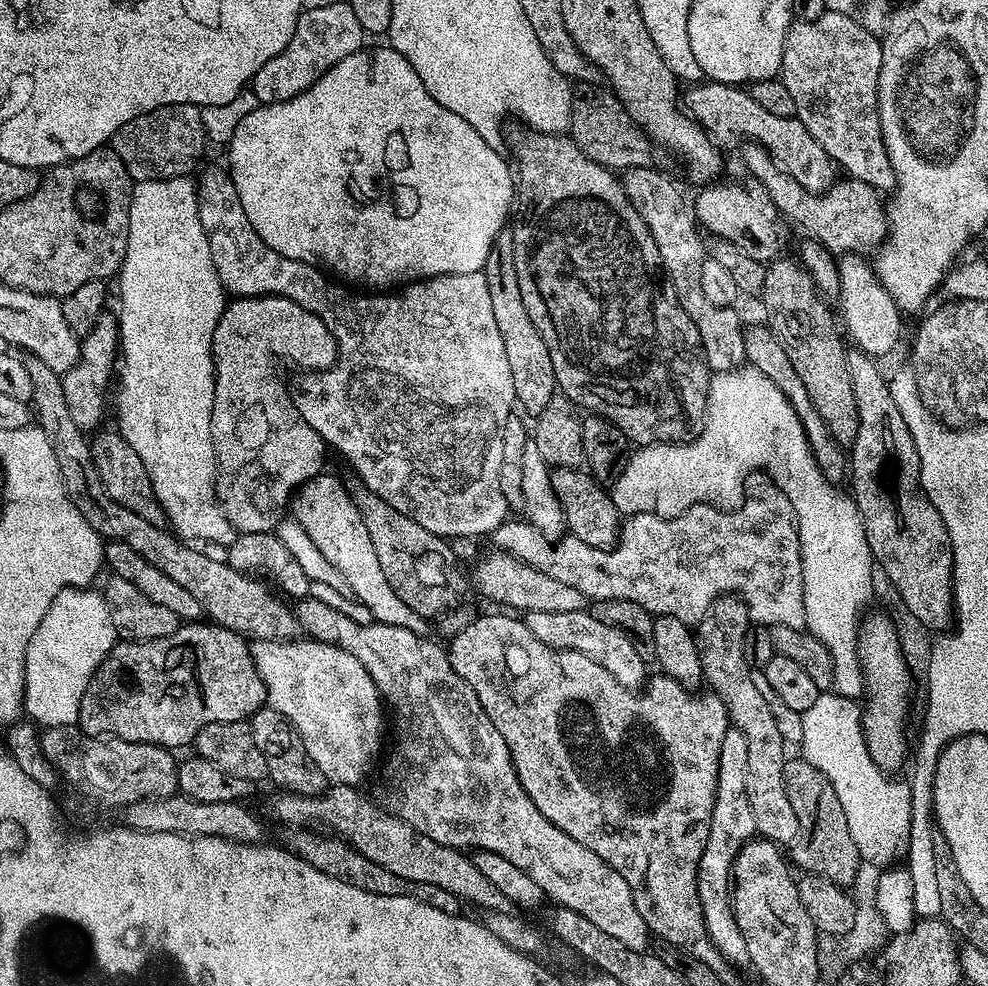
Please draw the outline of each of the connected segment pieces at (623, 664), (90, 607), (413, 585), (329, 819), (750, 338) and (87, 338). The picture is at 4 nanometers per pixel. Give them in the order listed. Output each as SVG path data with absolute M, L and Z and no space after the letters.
M538 610L523 613L522 619L530 630L530 634L534 634L534 638L546 642L546 646L551 648L582 653L587 659L598 662L598 666L610 670L610 674L614 674L614 678L618 678L622 686L639 689L645 683L644 664L646 660L636 649L636 644L622 630L598 622L598 618L594 618L591 611L546 614L546 610Z
M69 586L60 591L28 643L24 659L24 709L41 727L79 721L86 686L117 643L109 607L103 595L92 590L88 586Z
M359 478L349 479L346 487L358 514L362 514L374 554L378 554L378 566L382 566L382 574L386 574L386 582L390 582L394 594L398 594L414 614L425 618L440 616L447 608L454 607L464 592L466 572L460 569L456 552L448 545L451 543L443 536L430 534L430 530L422 530L422 526L406 518L406 514L398 514L394 506L382 502Z
M334 784L324 789L319 796L303 796L293 792L281 791L272 800L272 812L292 830L304 830L309 826L319 826L339 839L345 840L370 862L378 862L390 874L406 878L410 882L442 886L461 900L488 912L507 912L510 905L505 896L477 870L471 855L458 848L447 848L414 830L402 818L390 814L376 803L375 799L360 793L359 787L350 784Z
M760 322L760 324L749 323L745 327L744 345L746 346L747 363L762 374L769 376L782 390L782 394L786 394L790 406L794 406L794 414L798 414L798 418L802 422L808 445L814 454L814 462L818 464L818 472L821 472L825 479L833 482L840 482L843 476L845 479L850 468L849 457L846 455L845 449L832 439L830 430L826 430L826 422L822 422L822 414L818 414L818 410L814 410L814 402L810 398L810 394L806 394L806 385L802 383L802 378L798 378L786 350L782 350L782 342L778 342L778 338L767 323Z
M115 315L100 316L99 322L81 339L80 357L69 372L63 373L66 406L70 406L70 415L80 429L95 429L104 416L104 395L108 392L108 383L113 383L114 369L118 364L120 352L120 326Z

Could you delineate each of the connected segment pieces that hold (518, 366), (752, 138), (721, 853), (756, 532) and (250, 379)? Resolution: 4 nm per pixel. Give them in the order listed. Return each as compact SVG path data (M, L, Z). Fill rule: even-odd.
M505 230L496 235L494 246L483 266L486 286L490 286L490 302L494 309L494 322L498 322L498 334L506 346L506 359L510 361L510 378L514 378L516 404L524 407L532 418L546 410L550 398L558 395L554 378L554 362L550 362L550 350L538 334L538 326L530 322L526 306L522 302L522 290L518 290L518 274L514 270L514 238L511 231Z
M696 82L689 88L692 89L682 96L683 107L717 145L725 146L731 142L732 136L745 136L745 141L755 142L765 148L779 168L790 174L790 178L797 180L807 192L819 194L832 187L838 176L834 161L826 154L826 150L822 150L822 146L818 146L818 142L814 142L814 134L810 134L810 130L806 130L806 126L802 126L795 116L770 114L751 97L748 90L734 84Z
M734 726L729 727L728 733L722 738L722 750L718 754L718 782L710 814L710 830L706 834L706 846L696 871L698 902L702 906L706 934L725 961L732 963L733 960L742 966L748 964L748 951L732 913L732 867L742 846L757 835L754 810L750 810L750 798L746 798L747 757L746 734Z
M763 478L747 481L746 495L738 508L725 510L711 504L693 504L684 512L665 518L655 512L638 512L623 521L620 538L610 548L586 546L577 536L565 534L559 539L548 539L541 530L535 529L524 518L509 518L490 534L495 547L508 552L523 564L574 586L589 601L629 600L638 602L646 611L656 616L673 616L678 622L695 626L706 614L710 602L719 596L741 596L748 607L748 618L758 618L761 625L762 598L768 604L768 568L798 568L802 562L800 539L796 529L796 515L790 498L778 487L775 480Z
M241 296L229 299L225 303L224 312L220 315L218 326L214 330L212 347L215 349L214 356L216 361L216 389L214 390L214 410L212 411L212 441L216 451L216 503L220 505L228 521L235 526L237 533L272 532L280 521L285 519L286 509L290 504L288 487L291 484L293 486L302 485L310 478L319 476L325 471L324 452L326 453L326 445L321 436L314 430L314 426L310 426L310 422L306 422L306 418L302 418L289 385L288 388L284 385L283 378L276 373L275 362L268 359L271 358L273 352L276 356L289 356L298 367L304 368L300 370L323 372L325 368L329 368L336 360L336 339L322 318L318 318L310 310L298 306L298 302L294 302L290 298L285 296Z

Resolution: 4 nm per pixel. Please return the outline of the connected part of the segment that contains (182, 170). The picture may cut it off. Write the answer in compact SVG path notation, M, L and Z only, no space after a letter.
M167 104L158 110L138 114L118 129L110 146L122 158L122 166L137 180L165 180L188 176L204 155L205 133L200 109L194 104Z

